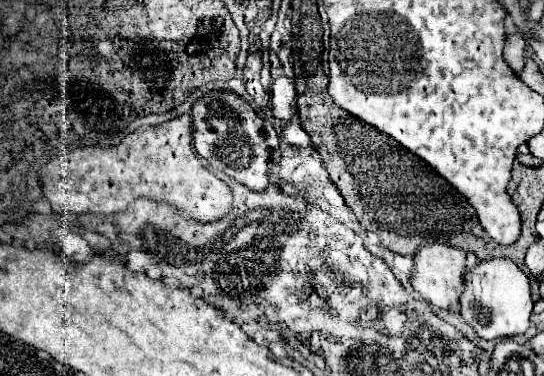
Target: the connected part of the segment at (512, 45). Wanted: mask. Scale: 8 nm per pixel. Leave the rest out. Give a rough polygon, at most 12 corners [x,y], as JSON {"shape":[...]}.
{"shape":[[508,35],[504,59],[516,73],[524,69],[526,43]]}

